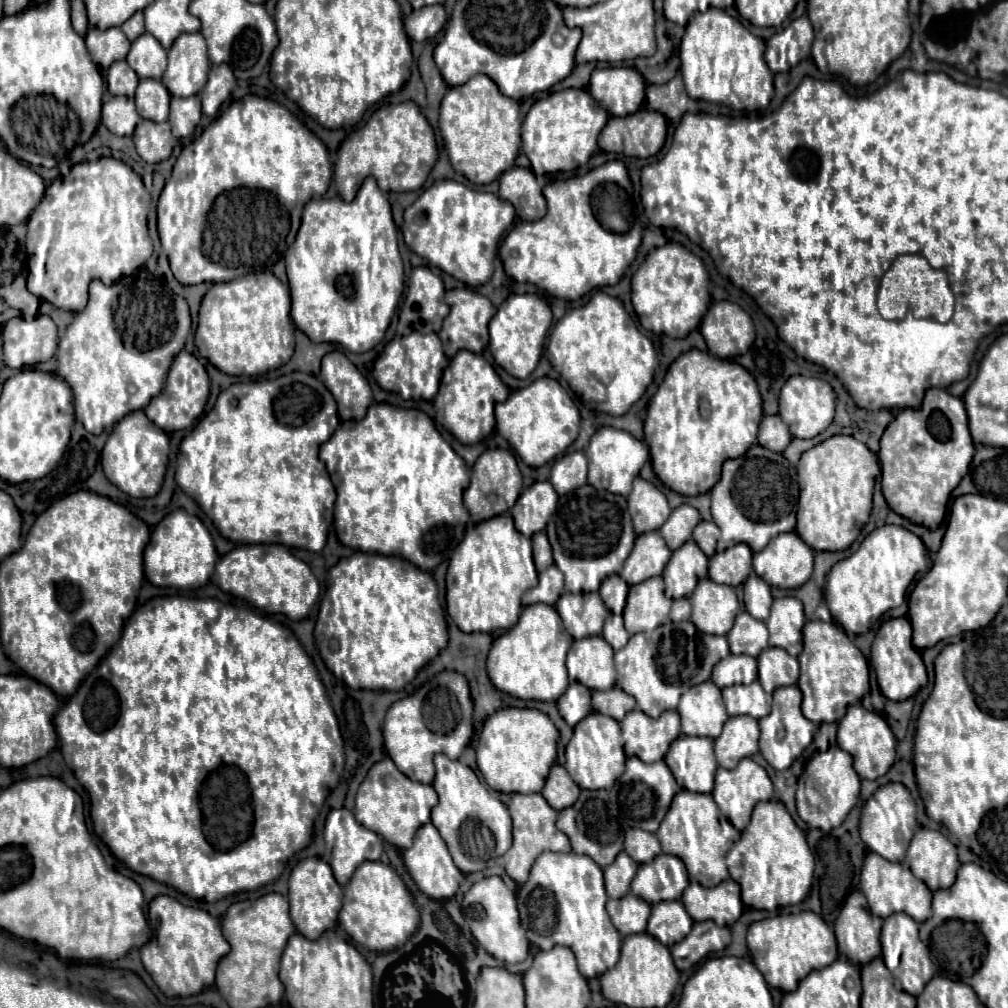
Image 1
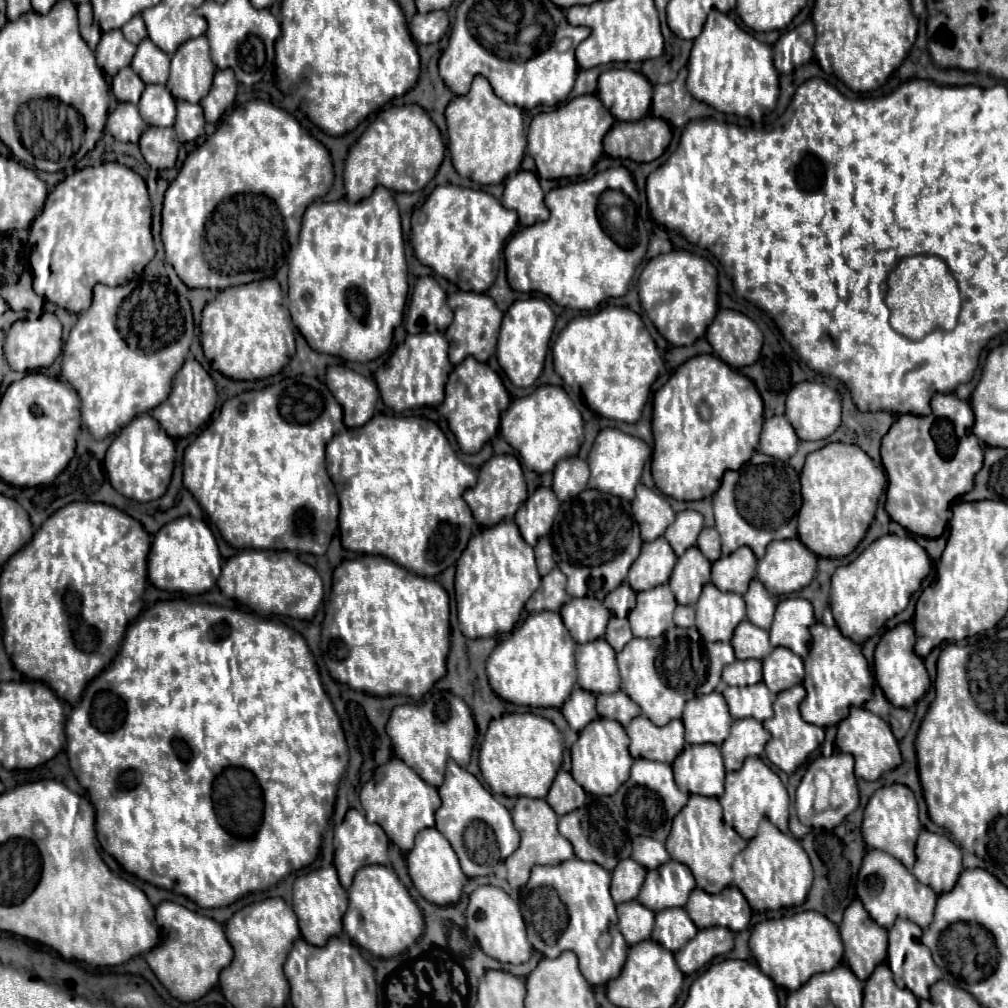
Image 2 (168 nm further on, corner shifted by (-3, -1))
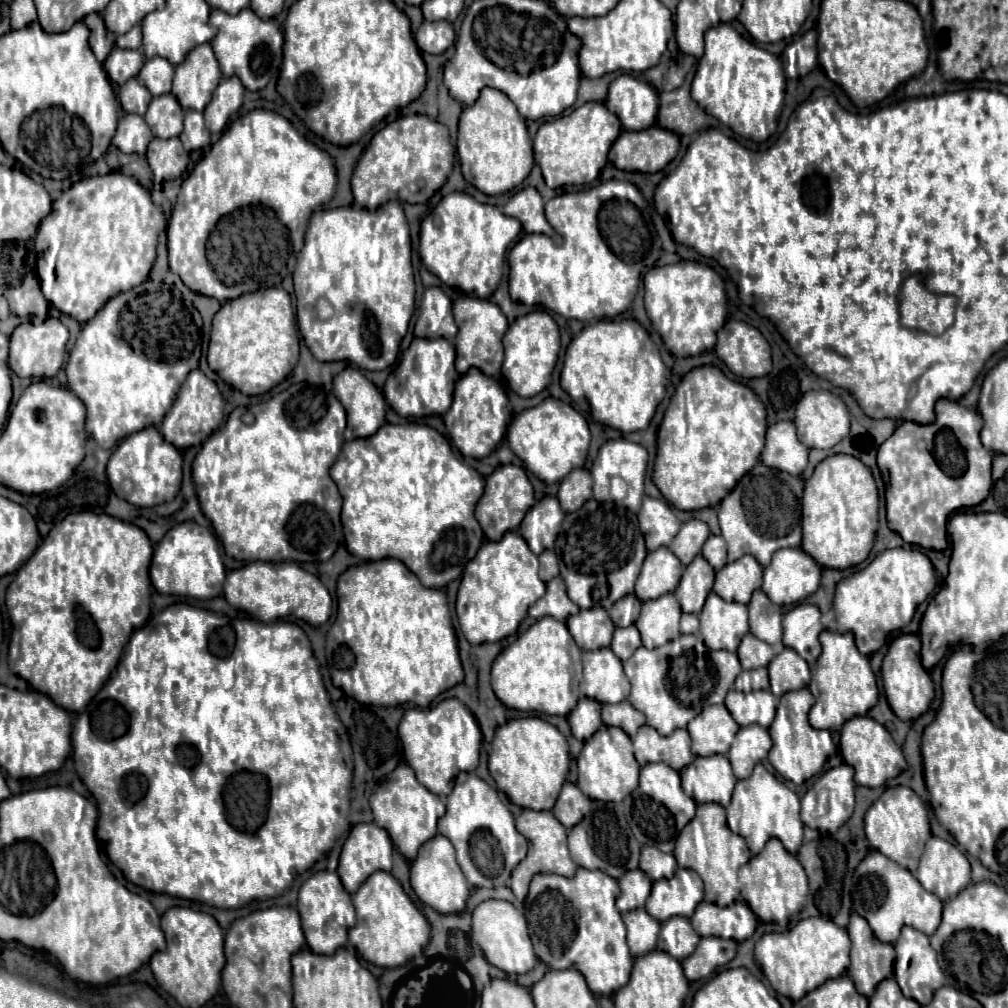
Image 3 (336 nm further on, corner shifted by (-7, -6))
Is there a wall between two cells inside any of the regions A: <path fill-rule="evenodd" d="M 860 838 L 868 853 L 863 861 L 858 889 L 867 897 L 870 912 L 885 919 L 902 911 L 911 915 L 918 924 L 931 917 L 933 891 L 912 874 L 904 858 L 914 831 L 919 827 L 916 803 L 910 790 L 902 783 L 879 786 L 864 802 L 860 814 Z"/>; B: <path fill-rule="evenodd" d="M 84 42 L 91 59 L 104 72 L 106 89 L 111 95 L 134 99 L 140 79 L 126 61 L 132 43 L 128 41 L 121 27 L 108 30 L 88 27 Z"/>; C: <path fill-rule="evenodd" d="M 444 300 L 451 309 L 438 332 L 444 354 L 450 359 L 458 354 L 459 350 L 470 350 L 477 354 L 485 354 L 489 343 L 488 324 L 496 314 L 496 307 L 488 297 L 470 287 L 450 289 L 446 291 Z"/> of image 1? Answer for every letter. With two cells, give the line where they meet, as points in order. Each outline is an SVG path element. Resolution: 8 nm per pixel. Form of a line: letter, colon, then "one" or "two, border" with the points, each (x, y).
A: two, border (868, 851), (874, 851), (891, 861), (903, 863)
B: two, border (125, 59), (120, 58), (117, 61), (113, 61), (105, 69), (104, 73)
C: one

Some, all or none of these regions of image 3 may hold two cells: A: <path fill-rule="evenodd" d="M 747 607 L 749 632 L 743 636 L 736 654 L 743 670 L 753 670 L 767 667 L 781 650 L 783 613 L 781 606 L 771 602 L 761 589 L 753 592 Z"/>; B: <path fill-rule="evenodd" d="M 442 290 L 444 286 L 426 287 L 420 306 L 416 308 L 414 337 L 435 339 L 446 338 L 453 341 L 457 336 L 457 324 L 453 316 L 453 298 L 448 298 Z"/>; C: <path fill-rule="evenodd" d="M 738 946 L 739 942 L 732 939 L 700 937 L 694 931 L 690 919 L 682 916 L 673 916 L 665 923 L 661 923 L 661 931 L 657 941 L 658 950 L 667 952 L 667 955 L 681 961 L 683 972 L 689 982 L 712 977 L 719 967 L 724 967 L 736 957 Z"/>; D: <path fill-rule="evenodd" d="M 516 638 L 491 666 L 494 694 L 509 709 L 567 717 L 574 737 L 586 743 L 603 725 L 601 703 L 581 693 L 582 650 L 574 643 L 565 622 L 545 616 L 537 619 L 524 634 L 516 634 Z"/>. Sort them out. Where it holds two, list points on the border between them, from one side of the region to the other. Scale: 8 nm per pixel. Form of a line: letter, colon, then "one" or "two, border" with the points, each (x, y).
A: two, border (749, 631), (763, 640), (777, 650)
B: one
C: two, border (701, 937), (693, 952), (681, 961)
D: two, border (582, 694), (574, 705), (567, 716)

